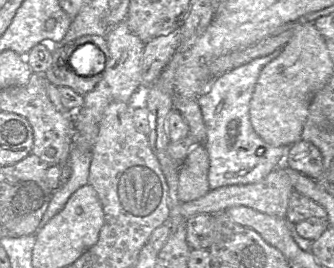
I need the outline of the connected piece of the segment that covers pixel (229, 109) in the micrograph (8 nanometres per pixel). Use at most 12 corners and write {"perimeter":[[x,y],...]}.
{"perimeter":[[277,49],[215,78],[197,98],[210,190],[288,167],[290,146],[253,129],[250,100]]}

